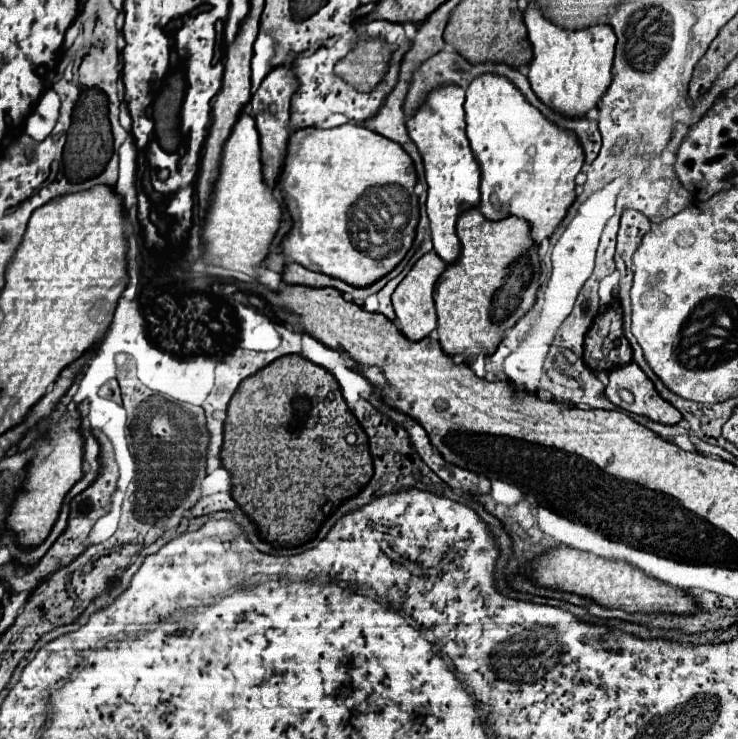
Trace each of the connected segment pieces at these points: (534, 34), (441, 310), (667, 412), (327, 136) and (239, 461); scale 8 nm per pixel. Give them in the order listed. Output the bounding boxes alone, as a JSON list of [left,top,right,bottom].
[[524,3,616,119],[434,209,540,363],[606,363,682,425],[280,123,420,287],[220,355,374,547]]

